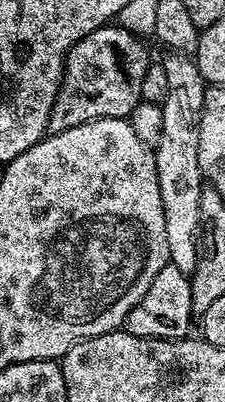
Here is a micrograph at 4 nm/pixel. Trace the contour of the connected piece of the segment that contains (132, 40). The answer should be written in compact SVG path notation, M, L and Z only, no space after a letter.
M107 25L88 33L88 37L80 37L80 41L76 41L76 45L72 45L66 54L66 67L62 70L62 83L58 86L56 101L52 105L49 130L56 132L72 129L76 125L84 125L84 121L97 119L127 118L132 109L136 109L136 105L142 102L140 84L144 82L144 73L152 62L146 42L143 36L121 25Z

